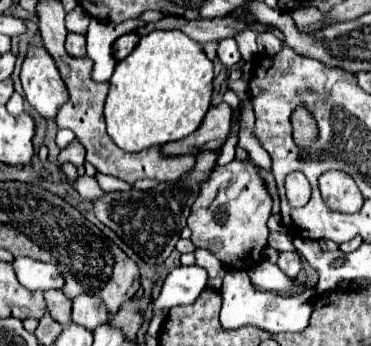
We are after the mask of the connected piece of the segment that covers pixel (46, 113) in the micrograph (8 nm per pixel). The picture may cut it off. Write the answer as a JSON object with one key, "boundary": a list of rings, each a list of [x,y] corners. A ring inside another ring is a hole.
{"boundary":[[[41,46],[29,48],[19,78],[29,104],[43,118],[55,118],[59,106],[67,102],[67,88],[51,54]]]}

